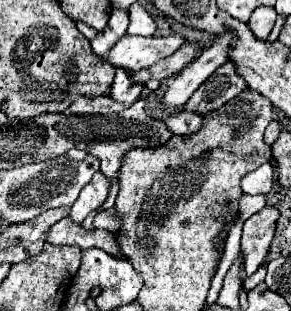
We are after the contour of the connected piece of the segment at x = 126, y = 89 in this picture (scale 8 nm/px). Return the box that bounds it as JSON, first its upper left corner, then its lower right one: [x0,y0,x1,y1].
[111,68,143,104]

